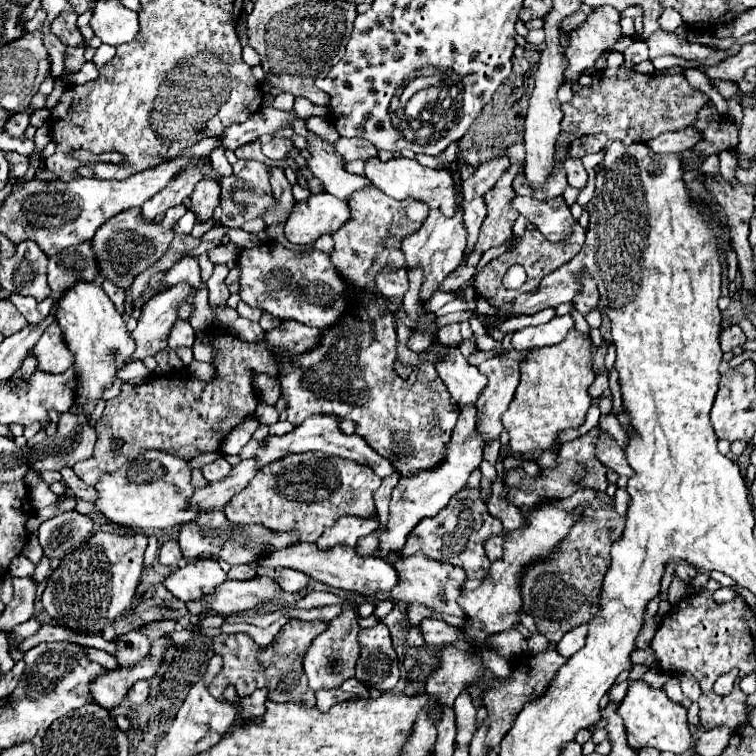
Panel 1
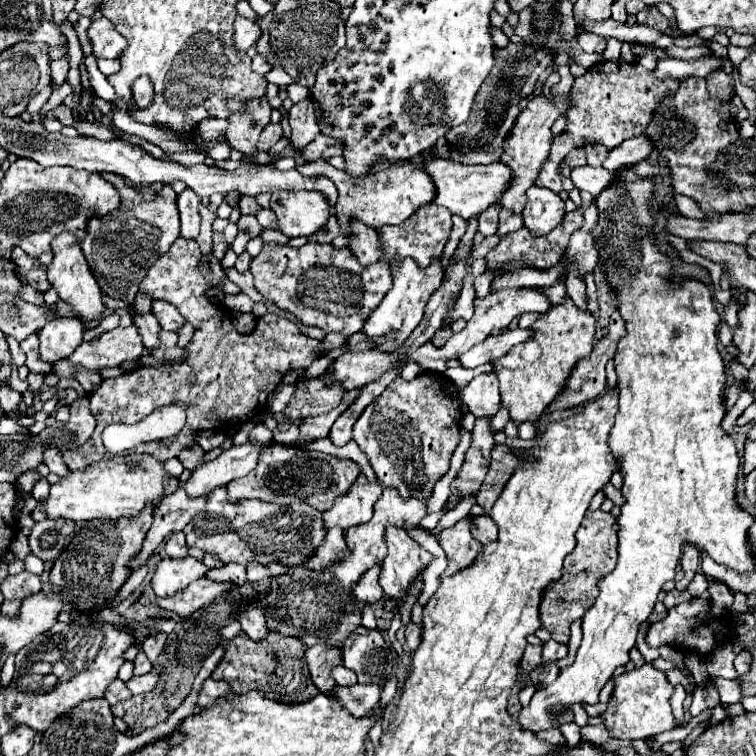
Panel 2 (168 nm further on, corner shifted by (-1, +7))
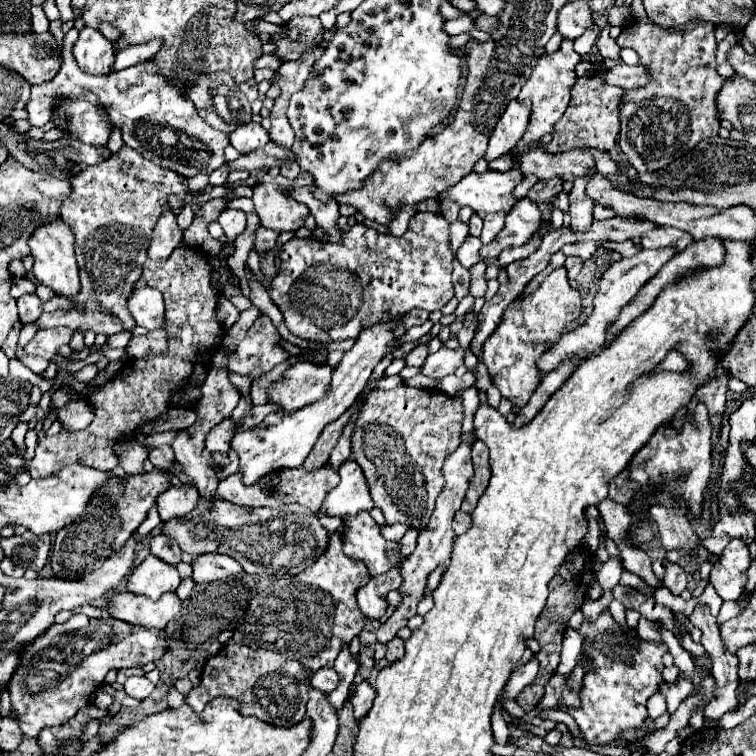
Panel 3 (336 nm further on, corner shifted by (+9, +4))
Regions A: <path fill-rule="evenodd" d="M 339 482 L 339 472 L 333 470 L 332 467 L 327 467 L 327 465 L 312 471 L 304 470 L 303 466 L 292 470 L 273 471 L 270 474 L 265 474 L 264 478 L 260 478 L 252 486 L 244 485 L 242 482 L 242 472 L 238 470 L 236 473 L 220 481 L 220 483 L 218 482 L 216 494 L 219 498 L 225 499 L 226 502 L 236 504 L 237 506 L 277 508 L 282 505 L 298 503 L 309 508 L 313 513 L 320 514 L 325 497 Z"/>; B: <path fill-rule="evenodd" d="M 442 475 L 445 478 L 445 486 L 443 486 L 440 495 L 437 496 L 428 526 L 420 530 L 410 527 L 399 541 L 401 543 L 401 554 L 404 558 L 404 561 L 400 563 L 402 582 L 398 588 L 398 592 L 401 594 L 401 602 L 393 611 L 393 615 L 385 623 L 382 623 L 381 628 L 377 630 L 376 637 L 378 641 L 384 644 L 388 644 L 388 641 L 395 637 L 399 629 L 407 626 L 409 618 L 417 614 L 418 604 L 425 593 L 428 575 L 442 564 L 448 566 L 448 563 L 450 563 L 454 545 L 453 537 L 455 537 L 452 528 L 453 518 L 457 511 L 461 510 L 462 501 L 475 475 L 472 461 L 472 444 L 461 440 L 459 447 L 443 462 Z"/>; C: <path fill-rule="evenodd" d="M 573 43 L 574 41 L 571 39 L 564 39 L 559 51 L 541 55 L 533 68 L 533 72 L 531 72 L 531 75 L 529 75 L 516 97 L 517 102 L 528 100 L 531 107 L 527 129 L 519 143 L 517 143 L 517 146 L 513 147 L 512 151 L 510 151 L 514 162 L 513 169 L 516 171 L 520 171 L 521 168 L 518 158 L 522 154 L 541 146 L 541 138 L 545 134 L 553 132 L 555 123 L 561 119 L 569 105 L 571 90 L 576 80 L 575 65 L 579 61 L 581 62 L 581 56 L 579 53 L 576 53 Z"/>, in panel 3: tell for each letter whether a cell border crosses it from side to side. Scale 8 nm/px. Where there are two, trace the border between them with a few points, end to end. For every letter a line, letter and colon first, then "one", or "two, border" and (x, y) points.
A: one
B: two, border (418, 530), (416, 545), (404, 560)
C: one

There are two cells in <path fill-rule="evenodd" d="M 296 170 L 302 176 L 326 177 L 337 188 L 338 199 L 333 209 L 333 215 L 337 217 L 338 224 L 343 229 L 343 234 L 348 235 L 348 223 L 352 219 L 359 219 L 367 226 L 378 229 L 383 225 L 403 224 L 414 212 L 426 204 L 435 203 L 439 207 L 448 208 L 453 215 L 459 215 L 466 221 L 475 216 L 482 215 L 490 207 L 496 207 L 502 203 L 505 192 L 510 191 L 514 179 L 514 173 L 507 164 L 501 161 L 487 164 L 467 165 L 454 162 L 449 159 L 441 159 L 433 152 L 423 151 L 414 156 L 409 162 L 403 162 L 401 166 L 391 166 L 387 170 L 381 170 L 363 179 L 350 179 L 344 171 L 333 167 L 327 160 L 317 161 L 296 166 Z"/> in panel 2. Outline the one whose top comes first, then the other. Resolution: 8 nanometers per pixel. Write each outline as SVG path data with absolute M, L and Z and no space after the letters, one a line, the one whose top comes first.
M423 151L422 154L414 156L409 162L403 162L401 166L391 166L387 170L381 170L363 179L350 179L344 171L333 167L327 160L320 159L317 161L296 166L296 170L302 176L309 177L326 177L331 180L337 188L338 199L333 209L333 215L337 217L338 224L343 229L343 234L348 235L348 223L352 219L359 219L360 222L367 226L378 229L383 225L403 224L414 212L426 204L434 203L436 188L424 165L427 161L437 159L438 157L430 151Z
M437 158L427 161L424 165L430 178L435 184L436 195L434 203L439 207L448 208L453 215L459 215L466 221L475 216L482 215L490 207L496 207L502 203L505 192L510 191L510 186L514 179L514 173L507 164L501 161L487 164L467 165L461 162L454 162L449 159Z

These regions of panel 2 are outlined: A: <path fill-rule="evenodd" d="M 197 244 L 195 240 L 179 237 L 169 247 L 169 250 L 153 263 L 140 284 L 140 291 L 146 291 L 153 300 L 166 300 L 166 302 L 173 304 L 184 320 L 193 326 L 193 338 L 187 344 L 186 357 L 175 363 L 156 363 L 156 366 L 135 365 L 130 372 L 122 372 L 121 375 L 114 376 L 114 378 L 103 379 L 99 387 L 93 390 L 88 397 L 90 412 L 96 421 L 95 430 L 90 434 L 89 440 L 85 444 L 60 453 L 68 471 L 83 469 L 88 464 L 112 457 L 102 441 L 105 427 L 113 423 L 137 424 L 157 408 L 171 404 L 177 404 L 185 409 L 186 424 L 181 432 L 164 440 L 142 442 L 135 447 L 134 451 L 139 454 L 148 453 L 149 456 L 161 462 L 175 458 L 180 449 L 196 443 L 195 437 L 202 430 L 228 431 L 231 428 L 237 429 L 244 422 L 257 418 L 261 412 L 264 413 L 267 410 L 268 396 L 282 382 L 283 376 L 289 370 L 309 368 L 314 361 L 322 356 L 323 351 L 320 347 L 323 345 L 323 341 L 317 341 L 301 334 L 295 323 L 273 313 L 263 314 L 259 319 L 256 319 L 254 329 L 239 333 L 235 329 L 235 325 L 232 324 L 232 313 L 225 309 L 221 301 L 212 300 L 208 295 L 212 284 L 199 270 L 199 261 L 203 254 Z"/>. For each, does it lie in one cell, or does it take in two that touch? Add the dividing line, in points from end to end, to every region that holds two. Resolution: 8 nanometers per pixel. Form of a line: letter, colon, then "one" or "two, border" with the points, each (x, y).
A: one

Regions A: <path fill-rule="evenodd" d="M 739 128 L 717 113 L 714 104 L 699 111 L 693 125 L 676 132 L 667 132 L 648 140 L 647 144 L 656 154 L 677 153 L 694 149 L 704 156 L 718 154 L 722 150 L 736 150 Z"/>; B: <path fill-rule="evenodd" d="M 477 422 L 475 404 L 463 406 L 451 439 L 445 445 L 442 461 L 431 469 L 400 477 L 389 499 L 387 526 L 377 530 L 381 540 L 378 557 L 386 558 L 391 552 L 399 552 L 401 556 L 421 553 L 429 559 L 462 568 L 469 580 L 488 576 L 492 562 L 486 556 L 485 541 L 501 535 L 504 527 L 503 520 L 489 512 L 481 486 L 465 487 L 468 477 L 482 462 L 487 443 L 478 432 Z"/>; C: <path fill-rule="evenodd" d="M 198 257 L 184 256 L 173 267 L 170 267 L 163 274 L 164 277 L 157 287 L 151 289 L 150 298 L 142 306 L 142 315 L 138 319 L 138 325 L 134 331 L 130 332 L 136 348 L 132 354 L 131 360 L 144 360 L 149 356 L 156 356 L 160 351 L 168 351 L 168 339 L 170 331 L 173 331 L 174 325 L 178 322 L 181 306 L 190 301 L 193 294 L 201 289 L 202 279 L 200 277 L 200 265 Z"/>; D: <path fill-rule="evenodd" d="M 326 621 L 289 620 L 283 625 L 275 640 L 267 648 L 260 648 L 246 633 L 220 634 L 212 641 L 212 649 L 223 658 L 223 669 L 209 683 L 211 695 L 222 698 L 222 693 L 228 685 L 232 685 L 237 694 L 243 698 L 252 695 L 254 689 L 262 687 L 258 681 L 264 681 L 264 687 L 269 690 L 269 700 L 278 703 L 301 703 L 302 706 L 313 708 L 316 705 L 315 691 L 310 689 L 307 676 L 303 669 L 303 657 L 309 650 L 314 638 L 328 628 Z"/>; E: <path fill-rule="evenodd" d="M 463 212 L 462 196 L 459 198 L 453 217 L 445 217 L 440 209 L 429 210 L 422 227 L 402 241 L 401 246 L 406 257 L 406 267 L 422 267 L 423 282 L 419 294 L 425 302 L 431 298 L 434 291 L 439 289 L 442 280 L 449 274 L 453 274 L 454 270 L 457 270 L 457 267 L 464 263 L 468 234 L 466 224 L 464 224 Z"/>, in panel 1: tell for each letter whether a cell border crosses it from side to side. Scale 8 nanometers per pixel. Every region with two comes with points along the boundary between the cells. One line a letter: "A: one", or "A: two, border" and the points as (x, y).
A: two, border (692, 125), (702, 135), (701, 140), (692, 148)
B: two, border (464, 487), (460, 488), (438, 512), (424, 517), (409, 532), (400, 553)
C: two, border (197, 289), (192, 283), (181, 280), (150, 295)
D: one
E: one

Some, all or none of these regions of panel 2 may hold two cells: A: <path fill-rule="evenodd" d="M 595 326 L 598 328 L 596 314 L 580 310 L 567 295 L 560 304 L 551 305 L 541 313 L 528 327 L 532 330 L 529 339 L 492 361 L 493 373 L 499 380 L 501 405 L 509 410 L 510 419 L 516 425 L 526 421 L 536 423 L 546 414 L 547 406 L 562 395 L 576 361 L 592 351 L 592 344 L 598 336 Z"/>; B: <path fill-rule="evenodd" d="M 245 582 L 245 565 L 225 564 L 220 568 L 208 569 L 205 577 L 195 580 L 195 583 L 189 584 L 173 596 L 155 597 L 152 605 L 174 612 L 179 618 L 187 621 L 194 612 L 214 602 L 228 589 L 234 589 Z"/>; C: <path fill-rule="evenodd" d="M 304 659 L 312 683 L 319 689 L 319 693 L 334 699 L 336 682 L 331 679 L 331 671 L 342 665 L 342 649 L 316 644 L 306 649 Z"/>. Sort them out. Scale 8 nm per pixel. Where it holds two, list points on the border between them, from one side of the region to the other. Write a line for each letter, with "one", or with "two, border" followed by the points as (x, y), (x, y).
A: one
B: two, border (205, 577), (219, 582), (233, 582), (236, 585)
C: one

